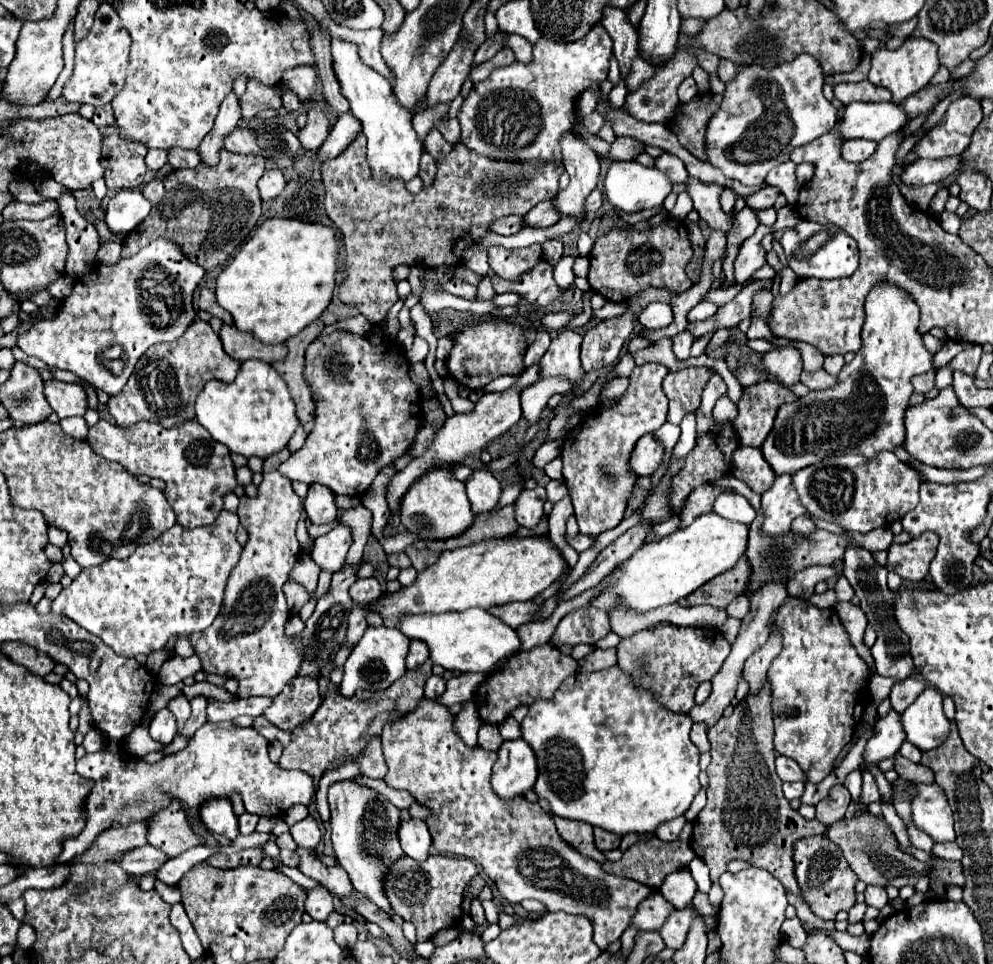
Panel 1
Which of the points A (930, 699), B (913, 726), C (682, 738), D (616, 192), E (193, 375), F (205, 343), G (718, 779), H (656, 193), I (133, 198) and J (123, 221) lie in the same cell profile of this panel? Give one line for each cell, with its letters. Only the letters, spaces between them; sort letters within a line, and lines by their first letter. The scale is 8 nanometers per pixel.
A B
C
D H
E F
G
I J

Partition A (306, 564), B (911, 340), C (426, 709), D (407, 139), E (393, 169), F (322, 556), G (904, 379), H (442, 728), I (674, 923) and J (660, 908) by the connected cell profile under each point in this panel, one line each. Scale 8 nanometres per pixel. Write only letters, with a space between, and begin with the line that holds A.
A
B G
C H
D E
F
I
J

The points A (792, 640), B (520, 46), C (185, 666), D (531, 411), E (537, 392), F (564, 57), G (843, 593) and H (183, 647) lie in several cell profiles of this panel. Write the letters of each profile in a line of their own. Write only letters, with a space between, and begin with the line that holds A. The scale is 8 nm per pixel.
A
B
C
D E
F
G
H

